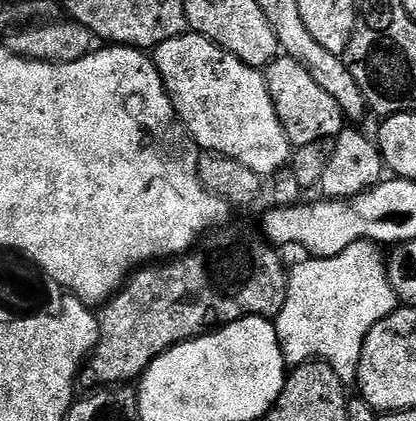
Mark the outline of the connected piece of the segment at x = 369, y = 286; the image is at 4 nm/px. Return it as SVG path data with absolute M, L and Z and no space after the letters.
M363 239L329 259L305 258L305 263L288 271L286 305L282 305L282 313L276 316L274 322L284 362L289 368L301 367L309 361L323 361L334 369L334 373L338 373L345 385L356 383L362 349L370 329L398 310L396 293L388 283L386 255L380 251L383 251L381 244Z

